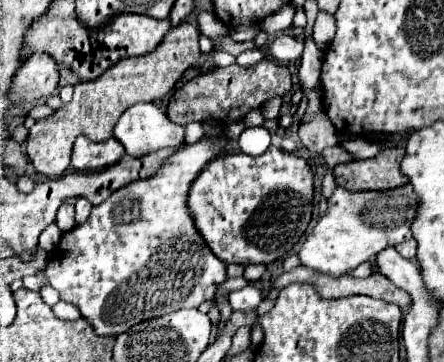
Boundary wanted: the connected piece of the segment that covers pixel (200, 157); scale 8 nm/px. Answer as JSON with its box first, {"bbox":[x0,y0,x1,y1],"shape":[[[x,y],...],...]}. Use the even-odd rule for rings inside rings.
{"bbox":[45,140,225,336],"shape":[[[209,140],[185,146],[167,158],[151,178],[129,182],[103,200],[101,206],[93,206],[89,220],[63,234],[55,250],[49,254],[49,264],[45,268],[49,284],[59,292],[61,300],[75,304],[81,310],[99,336],[117,336],[137,322],[181,308],[197,308],[201,302],[213,300],[217,286],[225,280],[225,264],[199,236],[187,214],[185,198],[191,180],[195,180],[205,164],[217,158],[219,152],[223,152],[223,144],[211,144]]]}

